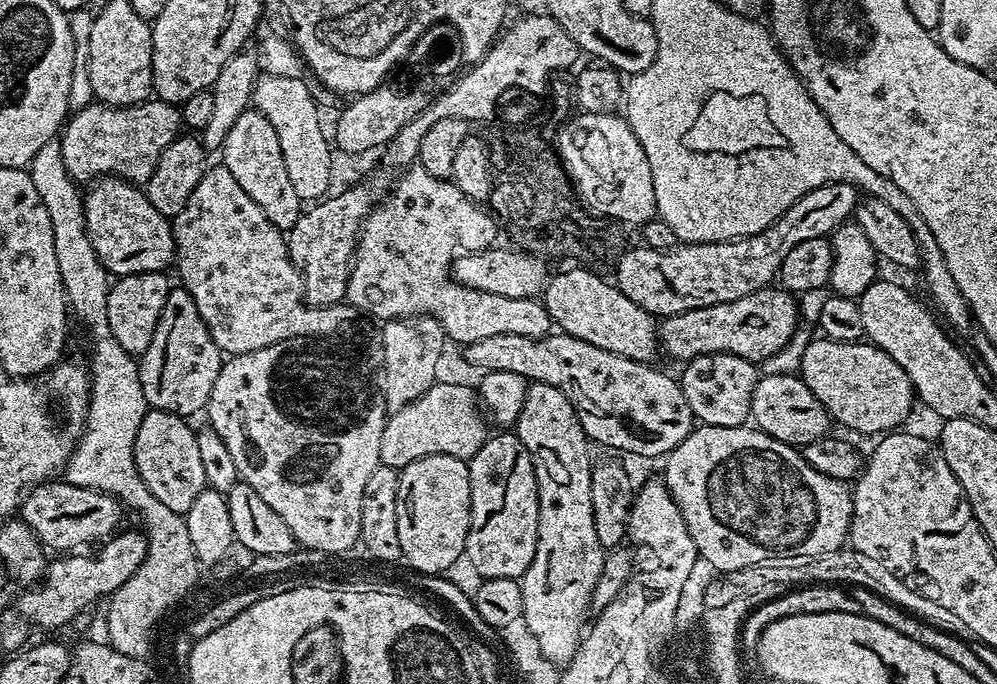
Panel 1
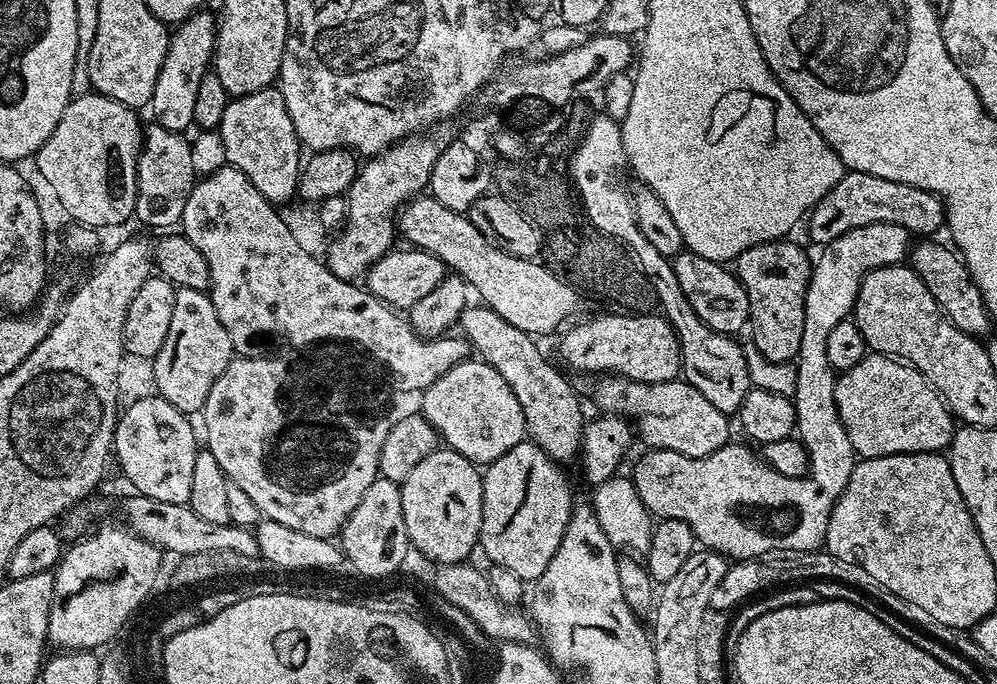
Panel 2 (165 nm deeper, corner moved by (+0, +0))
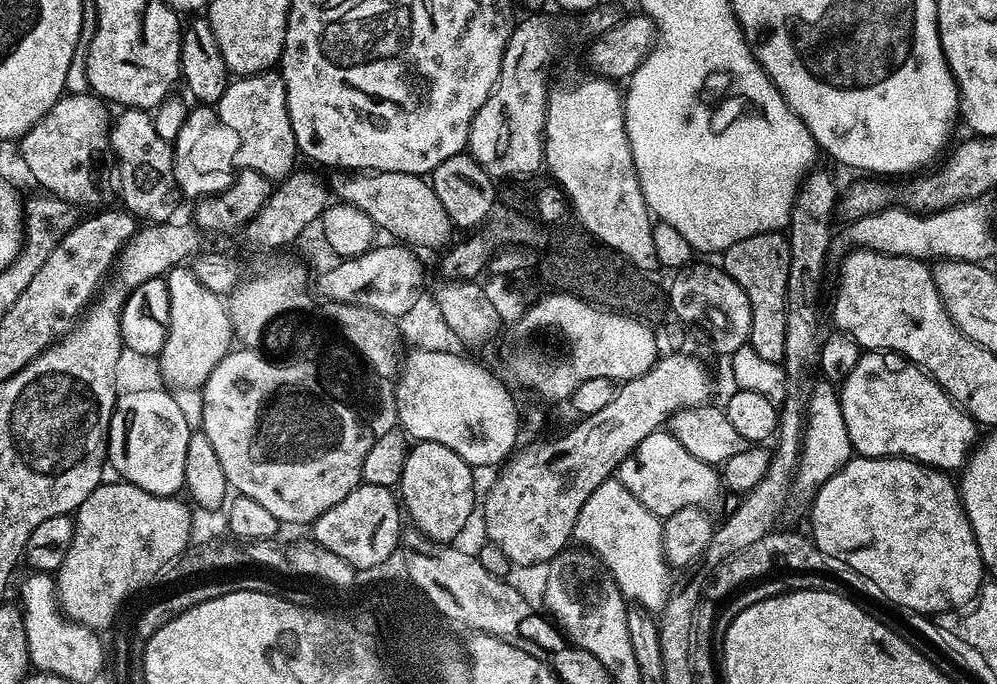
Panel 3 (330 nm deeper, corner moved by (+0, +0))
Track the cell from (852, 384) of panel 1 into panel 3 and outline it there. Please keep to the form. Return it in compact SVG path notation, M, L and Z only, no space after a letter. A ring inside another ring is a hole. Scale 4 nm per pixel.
M865 351L839 385L838 395L856 456L903 458L937 470L960 470L968 464L978 440L976 421L952 403L948 393L924 369L909 364L903 356Z

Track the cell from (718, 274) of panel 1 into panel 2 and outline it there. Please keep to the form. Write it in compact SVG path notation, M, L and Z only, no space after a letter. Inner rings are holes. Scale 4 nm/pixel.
M845 171L844 176L828 193L813 206L812 211L806 217L808 224L808 236L816 243L816 246L828 244L834 238L846 234L846 230L854 230L858 226L870 226L871 224L893 224L902 226L913 237L928 238L936 231L941 231L945 223L944 207L932 192L926 192L921 188L915 188L902 182L890 182L886 178L878 178L869 172Z

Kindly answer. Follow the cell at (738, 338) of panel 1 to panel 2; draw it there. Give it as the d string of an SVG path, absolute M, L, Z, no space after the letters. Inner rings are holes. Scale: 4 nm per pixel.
M654 313L602 316L576 326L563 340L562 354L572 367L580 370L609 372L647 384L677 379L680 367L676 331L662 314Z

